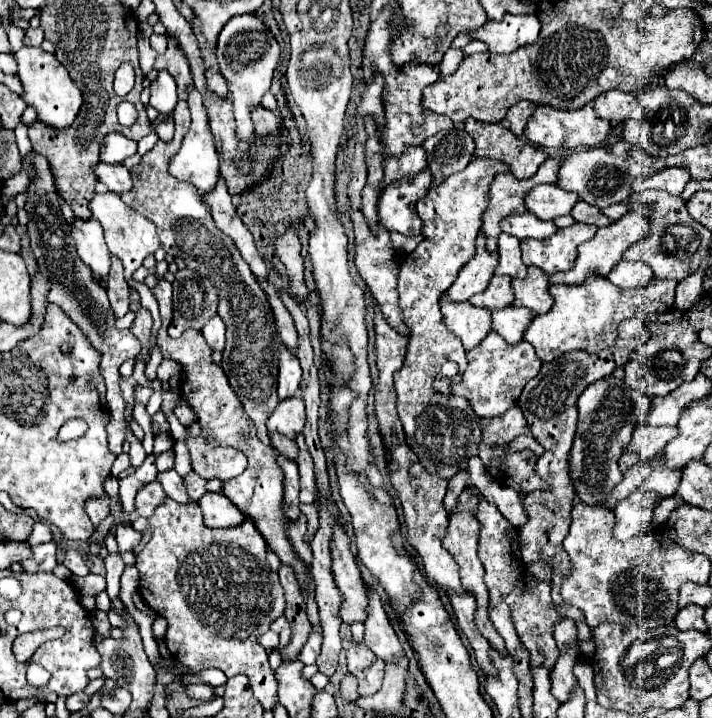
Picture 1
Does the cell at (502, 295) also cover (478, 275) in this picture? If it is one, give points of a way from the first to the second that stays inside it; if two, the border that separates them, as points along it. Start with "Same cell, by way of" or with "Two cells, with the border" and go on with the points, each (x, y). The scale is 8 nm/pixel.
Two cells, with the border (468, 301), (471, 297), (474, 297), (476, 294), (484, 292), (484, 290), (488, 288), (490, 280), (495, 275)

